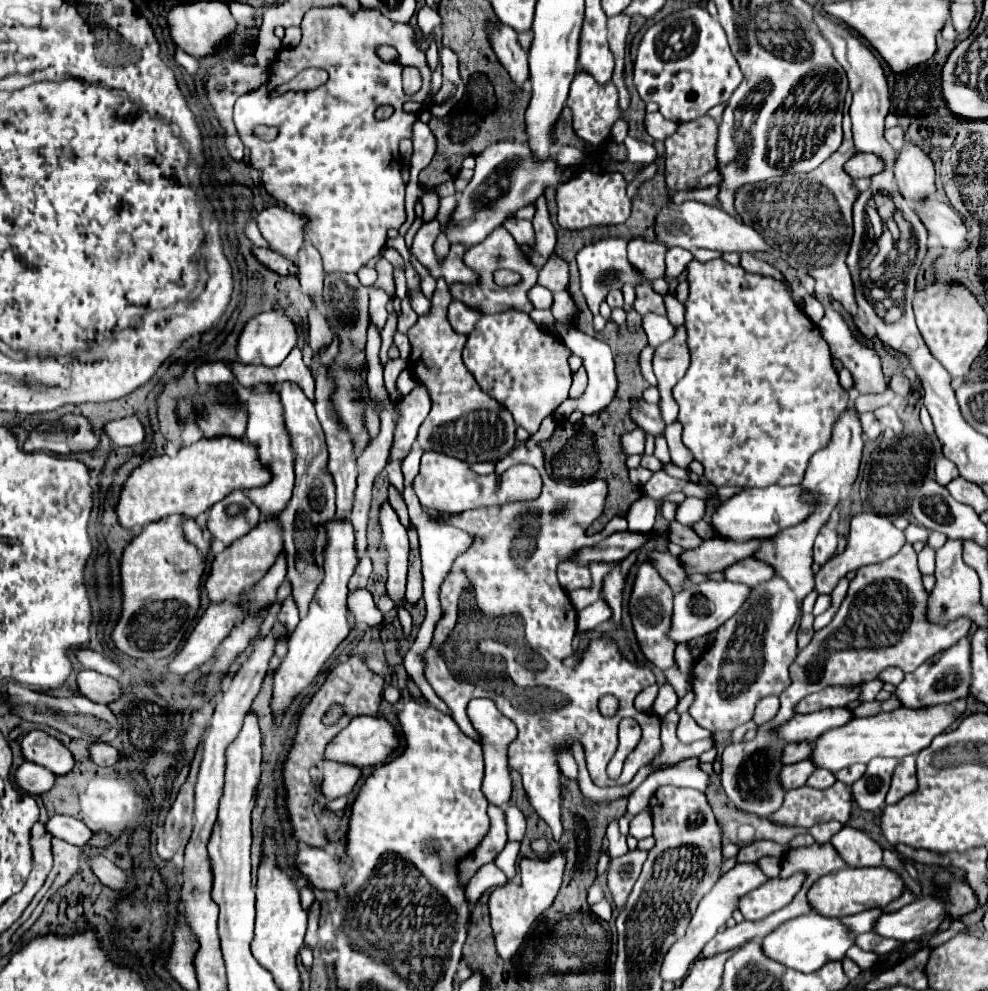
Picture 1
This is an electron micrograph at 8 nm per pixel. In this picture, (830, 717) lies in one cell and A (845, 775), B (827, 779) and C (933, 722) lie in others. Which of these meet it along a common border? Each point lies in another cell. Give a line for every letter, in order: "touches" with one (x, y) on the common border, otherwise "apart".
A: apart
B: apart
C: touches (831, 728)

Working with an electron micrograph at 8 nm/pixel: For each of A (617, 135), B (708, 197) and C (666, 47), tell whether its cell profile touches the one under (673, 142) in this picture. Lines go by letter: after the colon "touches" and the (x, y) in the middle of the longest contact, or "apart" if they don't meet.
A: apart
B: touches (700, 187)
C: touches (690, 120)

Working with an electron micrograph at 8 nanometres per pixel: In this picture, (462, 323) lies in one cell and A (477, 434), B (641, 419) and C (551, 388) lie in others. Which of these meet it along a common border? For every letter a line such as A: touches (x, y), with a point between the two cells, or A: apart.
A: touches (451, 325)
B: apart
C: touches (475, 324)

